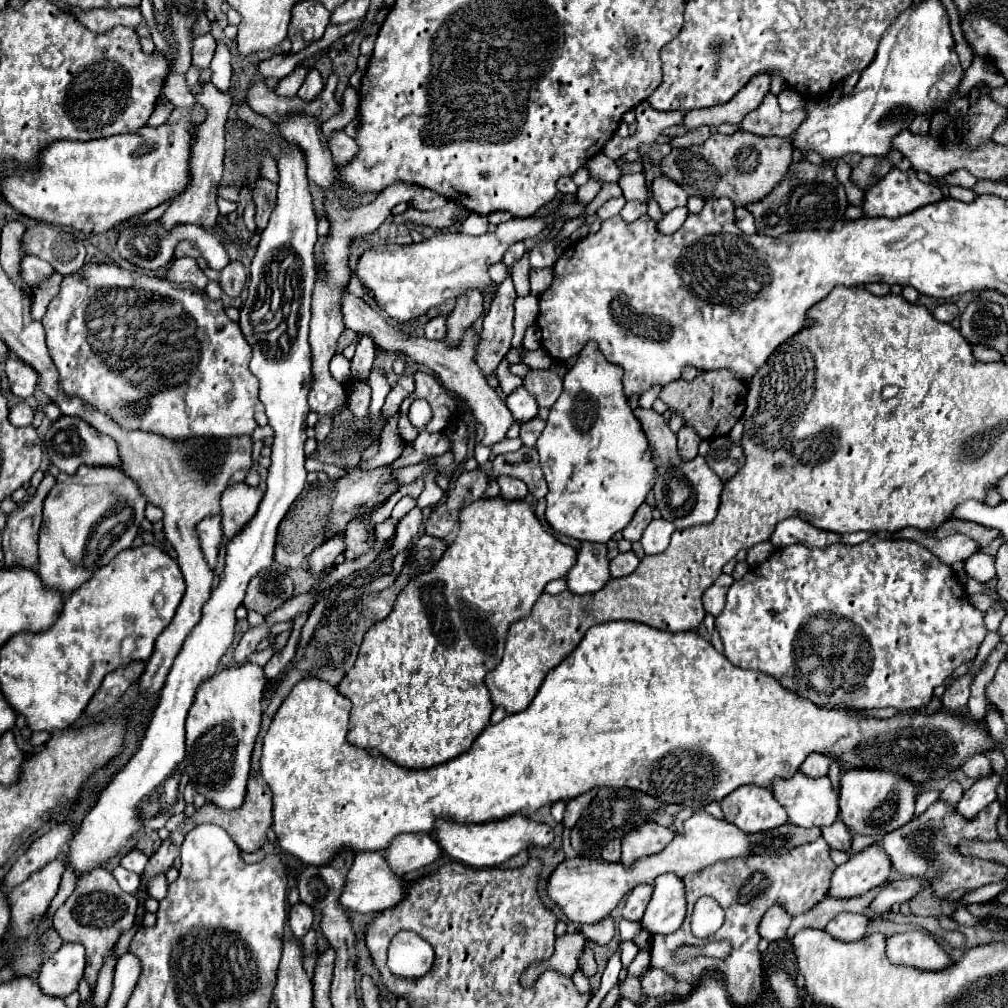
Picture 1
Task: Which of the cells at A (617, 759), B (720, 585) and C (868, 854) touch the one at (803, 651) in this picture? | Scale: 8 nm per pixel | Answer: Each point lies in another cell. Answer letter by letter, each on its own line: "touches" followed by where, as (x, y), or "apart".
A: touches (786, 687)
B: touches (725, 599)
C: apart

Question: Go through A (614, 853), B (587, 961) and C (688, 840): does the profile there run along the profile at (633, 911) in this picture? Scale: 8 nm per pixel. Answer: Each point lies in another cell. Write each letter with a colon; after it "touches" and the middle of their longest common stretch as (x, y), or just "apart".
A: apart
B: apart
C: touches (635, 887)

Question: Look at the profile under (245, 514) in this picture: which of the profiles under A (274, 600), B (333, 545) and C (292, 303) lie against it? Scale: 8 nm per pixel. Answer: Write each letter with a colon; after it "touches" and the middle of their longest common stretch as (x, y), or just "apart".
A: apart
B: apart
C: touches (249, 519)

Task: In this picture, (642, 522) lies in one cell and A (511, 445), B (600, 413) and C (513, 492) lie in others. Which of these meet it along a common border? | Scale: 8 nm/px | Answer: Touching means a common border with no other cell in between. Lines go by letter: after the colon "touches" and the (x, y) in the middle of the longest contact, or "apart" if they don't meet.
A: apart
B: touches (633, 515)
C: apart

